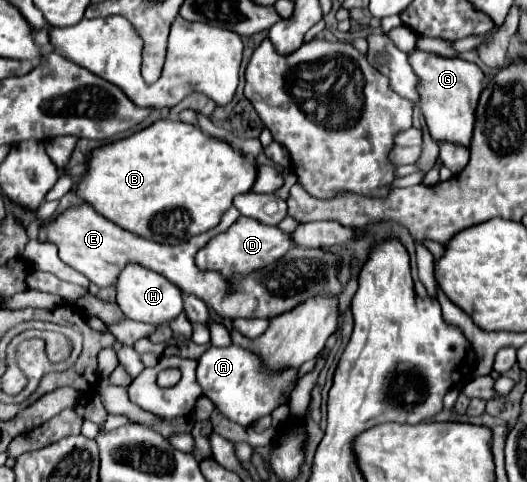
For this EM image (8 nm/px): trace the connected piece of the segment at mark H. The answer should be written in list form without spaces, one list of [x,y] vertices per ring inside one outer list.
[[[126,265],[116,279],[116,303],[124,311],[128,319],[134,321],[144,321],[152,325],[166,325],[172,321],[178,313],[182,313],[182,299],[180,299],[180,289],[172,285],[164,275],[146,269],[142,265]]]

